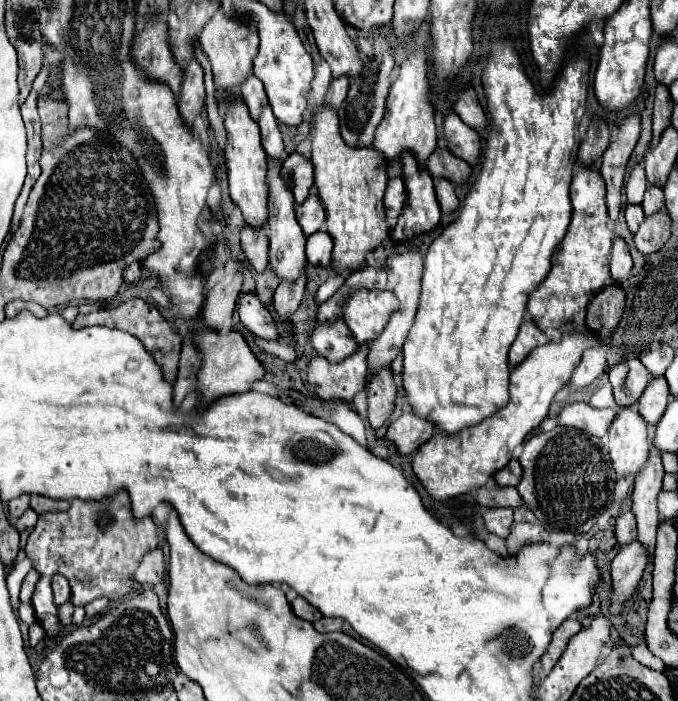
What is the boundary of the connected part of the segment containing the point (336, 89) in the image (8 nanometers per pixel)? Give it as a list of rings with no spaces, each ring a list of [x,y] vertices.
[[[333,78],[329,92],[325,96],[325,104],[329,104],[331,108],[339,108],[345,102],[347,88],[349,88],[349,78]]]

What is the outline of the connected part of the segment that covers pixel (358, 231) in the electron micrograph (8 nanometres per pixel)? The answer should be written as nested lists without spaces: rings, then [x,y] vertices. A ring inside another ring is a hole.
[[[325,104],[317,106],[317,112],[313,116],[311,144],[313,144],[311,162],[315,166],[315,188],[327,212],[327,232],[335,242],[333,248],[335,270],[341,272],[345,268],[357,268],[365,262],[367,252],[379,246],[389,234],[383,212],[383,192],[387,186],[387,160],[373,146],[365,146],[365,150],[353,150],[353,146],[345,146],[345,140],[341,138],[337,110],[329,110],[329,106]]]

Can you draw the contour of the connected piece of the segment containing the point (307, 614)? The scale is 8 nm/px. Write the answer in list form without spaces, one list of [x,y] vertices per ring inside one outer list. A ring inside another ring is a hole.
[[[297,596],[291,606],[293,606],[293,612],[307,622],[315,622],[321,618],[321,612],[317,608],[313,608],[309,602],[305,602],[305,598],[301,598],[301,596]]]

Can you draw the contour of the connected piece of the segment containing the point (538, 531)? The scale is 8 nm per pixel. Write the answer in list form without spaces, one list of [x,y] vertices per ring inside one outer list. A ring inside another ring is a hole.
[[[513,522],[511,524],[511,534],[507,536],[507,550],[509,554],[515,554],[523,544],[529,542],[547,542],[549,534],[543,526],[531,524],[531,522]]]

